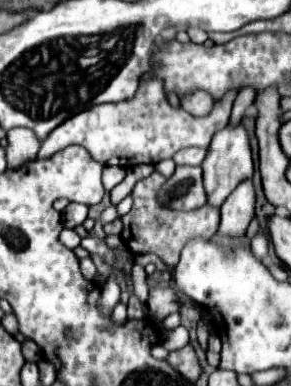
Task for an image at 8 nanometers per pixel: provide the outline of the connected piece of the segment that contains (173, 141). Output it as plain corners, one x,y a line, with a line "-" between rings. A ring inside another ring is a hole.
149,79
143,81
137,95
125,103
97,105
61,123
61,127
49,133
49,139
41,143
39,157
51,157
69,145
81,145
99,163
131,169
141,163
159,163
163,159
171,159
179,149
185,147
207,149
211,137
229,123
235,95
237,93
229,93
223,97
223,101
217,101
207,117
193,117
183,109
173,109
165,97
163,83
159,79

